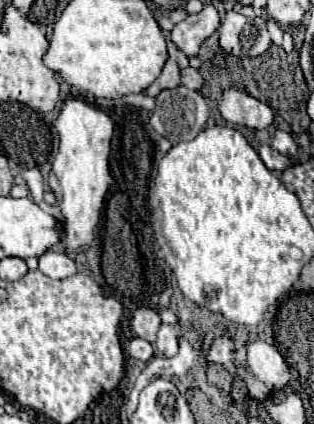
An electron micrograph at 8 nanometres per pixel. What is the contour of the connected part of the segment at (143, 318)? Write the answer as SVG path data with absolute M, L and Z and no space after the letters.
M140 307L140 309L134 311L130 327L138 337L154 343L154 335L158 333L158 327L160 327L160 317L158 317L158 313L154 309Z

